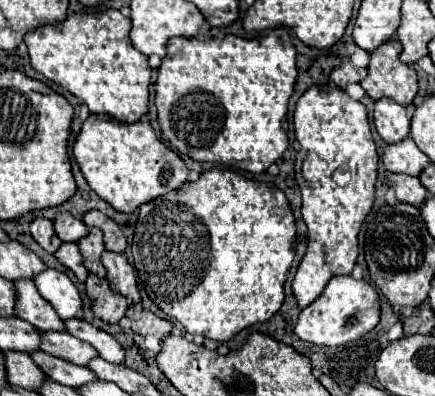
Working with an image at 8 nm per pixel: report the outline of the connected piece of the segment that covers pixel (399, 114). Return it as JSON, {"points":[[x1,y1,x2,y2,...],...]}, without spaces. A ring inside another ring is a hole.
{"points":[[382,98,374,108,374,126,386,144,396,144,408,138,410,120,406,108,390,98]]}

